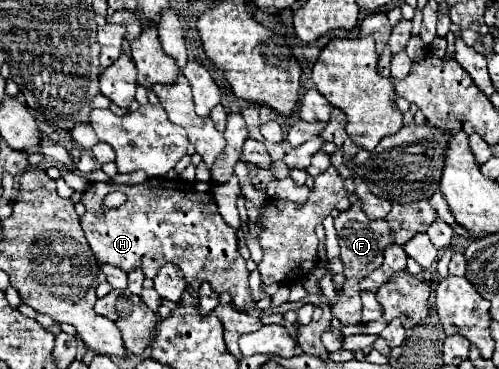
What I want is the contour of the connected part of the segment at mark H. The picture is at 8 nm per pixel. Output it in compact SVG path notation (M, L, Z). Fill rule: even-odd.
M148 180L144 184L124 186L128 200L120 208L110 210L102 206L102 198L110 192L112 184L90 184L82 198L86 214L80 222L100 264L112 264L124 272L142 268L146 278L154 278L166 262L172 262L182 270L186 282L194 290L198 290L202 282L210 282L216 292L230 292L236 308L256 306L248 284L250 272L238 250L236 230L224 222L214 198L202 202L204 196L188 186Z

